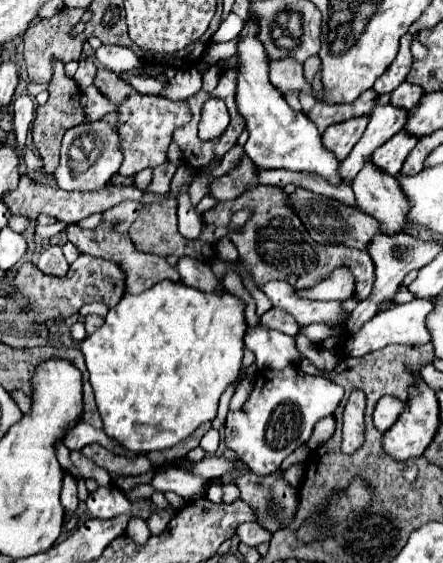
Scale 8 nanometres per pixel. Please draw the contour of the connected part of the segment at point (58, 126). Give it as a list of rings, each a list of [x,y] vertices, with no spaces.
[[[54,61],[54,75],[52,75],[52,81],[48,83],[48,93],[50,93],[48,101],[36,109],[36,119],[32,121],[32,141],[38,149],[38,155],[44,161],[44,171],[54,173],[54,167],[58,167],[60,141],[62,141],[64,133],[76,125],[88,123],[88,117],[86,117],[82,103],[80,103],[82,91],[74,83],[74,79],[64,75],[64,63],[62,61]]]

